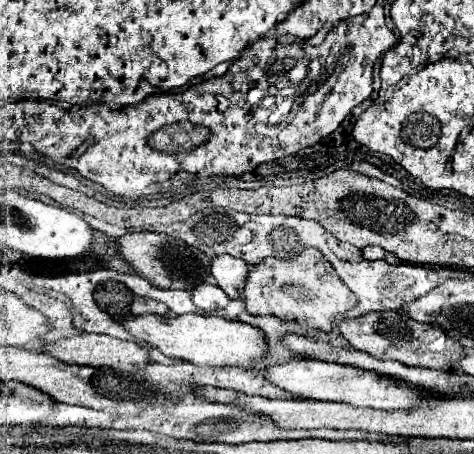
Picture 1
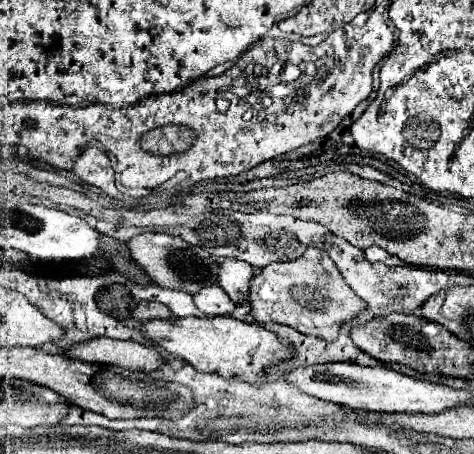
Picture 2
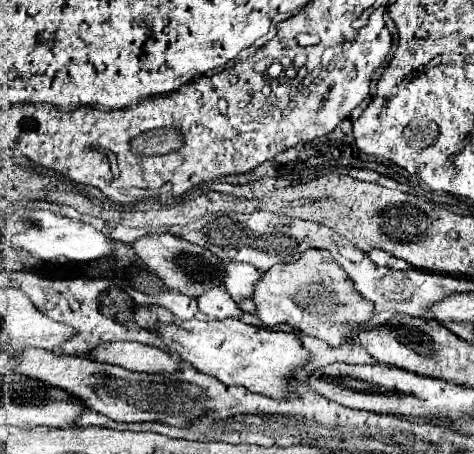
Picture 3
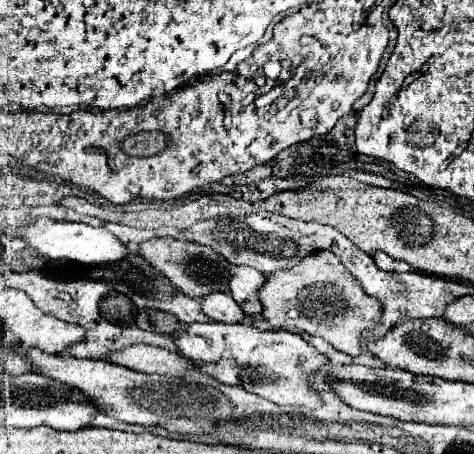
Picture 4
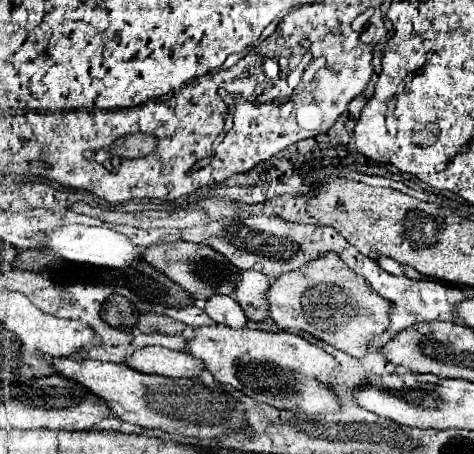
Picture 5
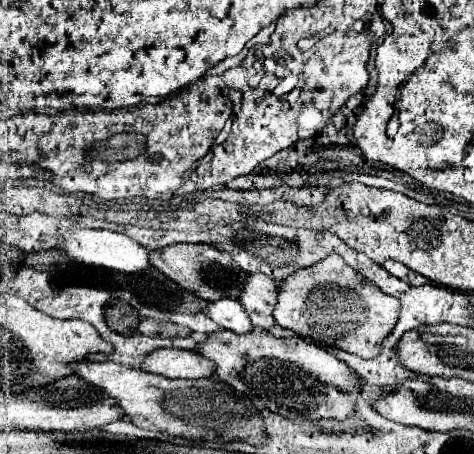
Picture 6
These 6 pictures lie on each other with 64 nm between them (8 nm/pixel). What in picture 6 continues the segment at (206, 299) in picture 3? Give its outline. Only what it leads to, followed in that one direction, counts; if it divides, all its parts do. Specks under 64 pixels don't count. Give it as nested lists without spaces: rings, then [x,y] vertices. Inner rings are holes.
[[[220,298],[216,302],[208,302],[206,306],[206,314],[220,326],[238,334],[250,332],[252,330],[252,322],[246,314],[246,310],[238,304],[238,300],[232,298]]]

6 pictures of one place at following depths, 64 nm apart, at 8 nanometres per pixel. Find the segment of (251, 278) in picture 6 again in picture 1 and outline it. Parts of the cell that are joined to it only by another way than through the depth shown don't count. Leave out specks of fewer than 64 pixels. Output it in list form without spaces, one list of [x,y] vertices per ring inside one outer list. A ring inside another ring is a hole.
[[[228,254],[214,256],[210,264],[212,278],[230,298],[242,298],[242,288],[248,272],[250,272],[250,266],[244,260],[232,258]]]

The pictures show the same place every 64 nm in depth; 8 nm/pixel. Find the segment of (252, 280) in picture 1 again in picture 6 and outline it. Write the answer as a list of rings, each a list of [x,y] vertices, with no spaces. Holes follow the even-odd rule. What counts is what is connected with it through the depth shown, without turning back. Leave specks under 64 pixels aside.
[[[330,254],[278,284],[274,320],[302,338],[312,338],[360,358],[374,358],[380,354],[380,342],[392,332],[398,312],[400,302],[396,298],[380,292],[370,280],[344,264],[338,254]]]

